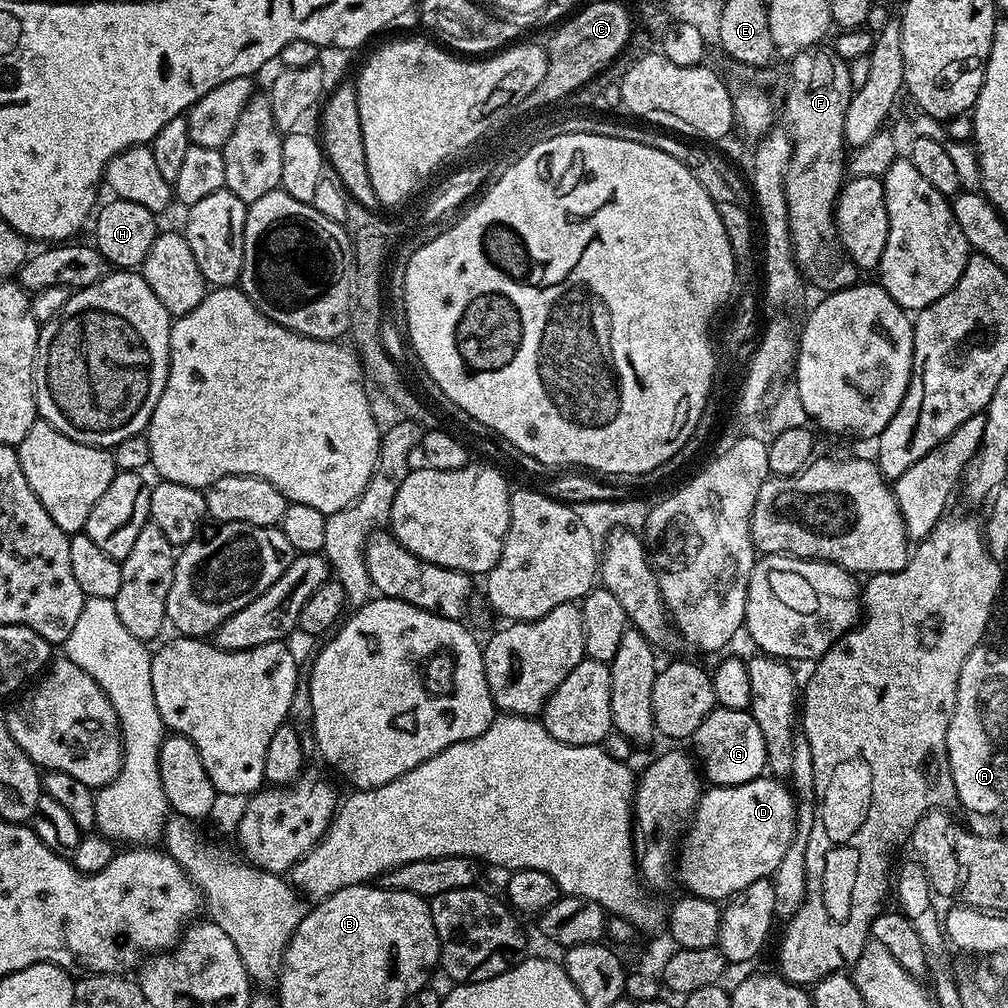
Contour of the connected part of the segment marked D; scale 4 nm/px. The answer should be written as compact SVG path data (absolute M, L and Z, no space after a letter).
M761 774L757 780L745 784L721 784L701 791L700 801L692 813L690 823L678 848L678 880L685 884L694 896L717 902L737 896L750 882L767 880L778 870L778 862L790 846L790 838L796 829L796 798L783 779Z

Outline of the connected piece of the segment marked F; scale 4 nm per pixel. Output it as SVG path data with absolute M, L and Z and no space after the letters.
M817 46L815 48L803 48L798 55L791 57L790 64L792 69L788 72L788 93L784 96L784 120L788 137L792 139L792 157L788 163L788 170L784 173L784 193L786 194L786 206L788 207L788 233L792 239L792 259L796 261L797 269L805 281L808 280L816 288L821 288L821 293L827 294L829 292L837 292L843 288L850 287L851 284L857 283L861 279L861 269L857 268L851 260L845 258L843 255L837 254L832 256L832 244L837 243L838 237L836 234L836 225L834 223L834 209L836 207L836 198L840 194L842 181L844 176L844 152L846 153L846 145L844 142L844 123L846 122L846 106L850 102L852 93L854 91L854 80L852 84L852 76L848 73L849 65L841 56L837 56L835 51L824 49L824 46Z

